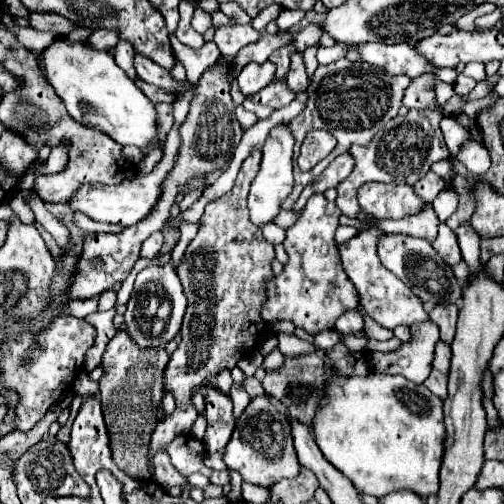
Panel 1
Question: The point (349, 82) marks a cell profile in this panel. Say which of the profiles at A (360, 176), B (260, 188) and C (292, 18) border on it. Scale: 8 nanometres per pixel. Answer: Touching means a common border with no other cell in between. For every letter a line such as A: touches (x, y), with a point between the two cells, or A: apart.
A: touches (373, 136)
B: touches (291, 137)
C: apart

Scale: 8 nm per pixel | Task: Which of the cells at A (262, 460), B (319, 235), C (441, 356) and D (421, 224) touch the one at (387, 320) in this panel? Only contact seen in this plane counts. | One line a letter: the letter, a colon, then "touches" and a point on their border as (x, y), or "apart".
A: apart
B: touches (348, 276)
C: apart
D: touches (381, 229)

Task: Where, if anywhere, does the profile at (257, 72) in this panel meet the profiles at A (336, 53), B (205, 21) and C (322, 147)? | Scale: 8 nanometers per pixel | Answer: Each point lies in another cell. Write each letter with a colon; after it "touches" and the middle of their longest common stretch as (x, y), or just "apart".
A: apart
B: apart
C: apart

